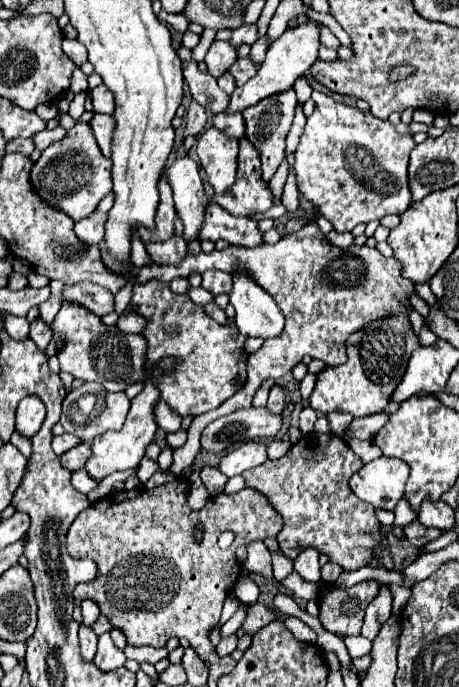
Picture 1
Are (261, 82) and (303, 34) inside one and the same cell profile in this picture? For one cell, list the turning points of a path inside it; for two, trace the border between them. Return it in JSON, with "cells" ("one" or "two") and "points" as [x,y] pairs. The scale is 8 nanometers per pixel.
{"cells":"one","points":[[279,69]]}

